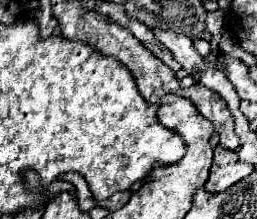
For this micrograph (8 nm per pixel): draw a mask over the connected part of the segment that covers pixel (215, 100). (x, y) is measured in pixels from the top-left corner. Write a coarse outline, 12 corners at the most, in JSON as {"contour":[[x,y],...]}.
{"contour":[[194,84],[174,94],[188,98],[214,124],[220,144],[238,148],[232,114],[216,92]]}

